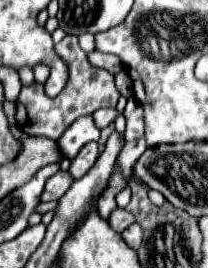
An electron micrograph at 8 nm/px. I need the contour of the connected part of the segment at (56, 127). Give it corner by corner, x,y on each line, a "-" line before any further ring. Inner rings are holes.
66,36
60,44
54,46
56,54
64,60
64,64
70,70
70,80
66,82
64,90
56,96
50,98
44,92
44,86
38,82
32,82
30,86
22,86
22,92
16,100
16,122
18,128
28,134
28,136
46,136
46,138
60,138
60,134
78,118
78,116
86,116
86,114
94,114
100,108
114,108
120,94
114,86
114,76
108,74
106,70
94,68
88,58
86,52
78,46
78,38
76,36

